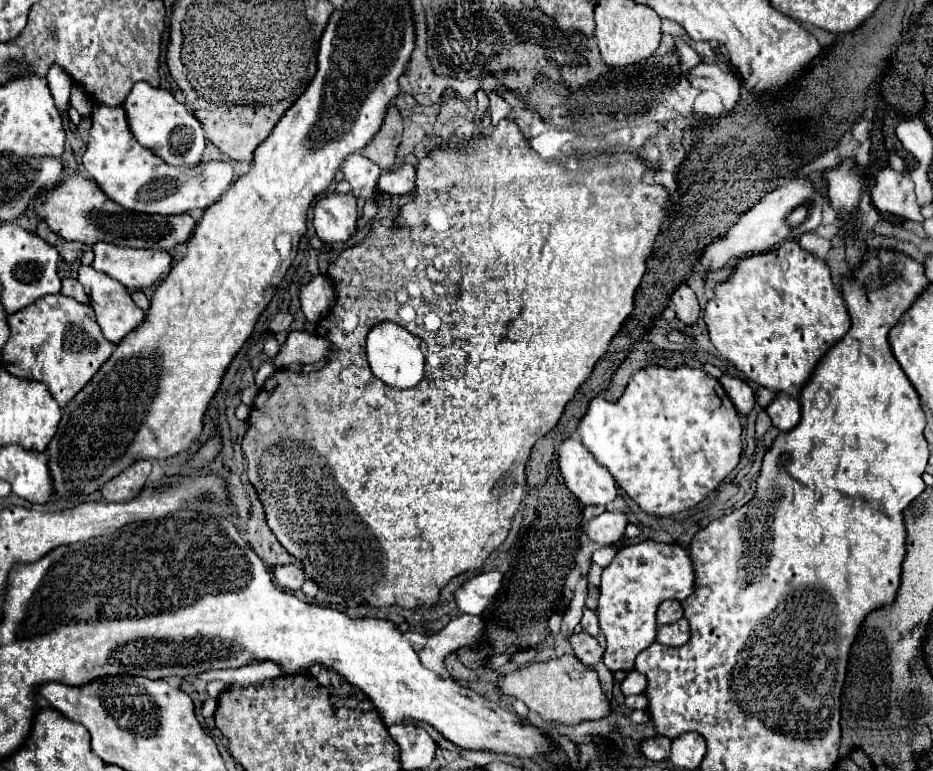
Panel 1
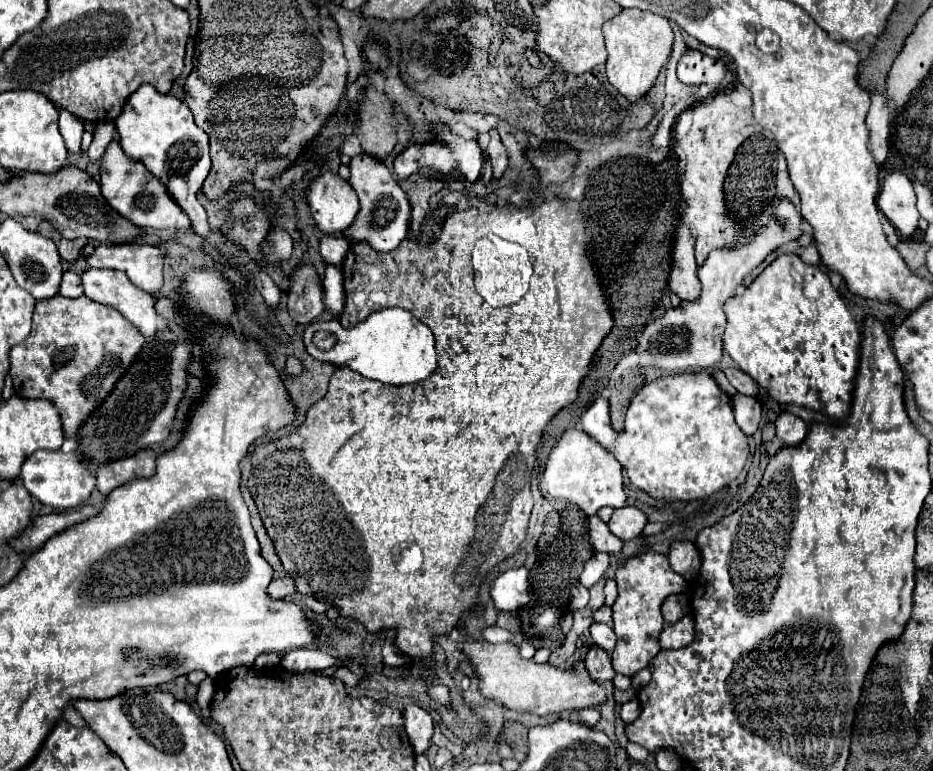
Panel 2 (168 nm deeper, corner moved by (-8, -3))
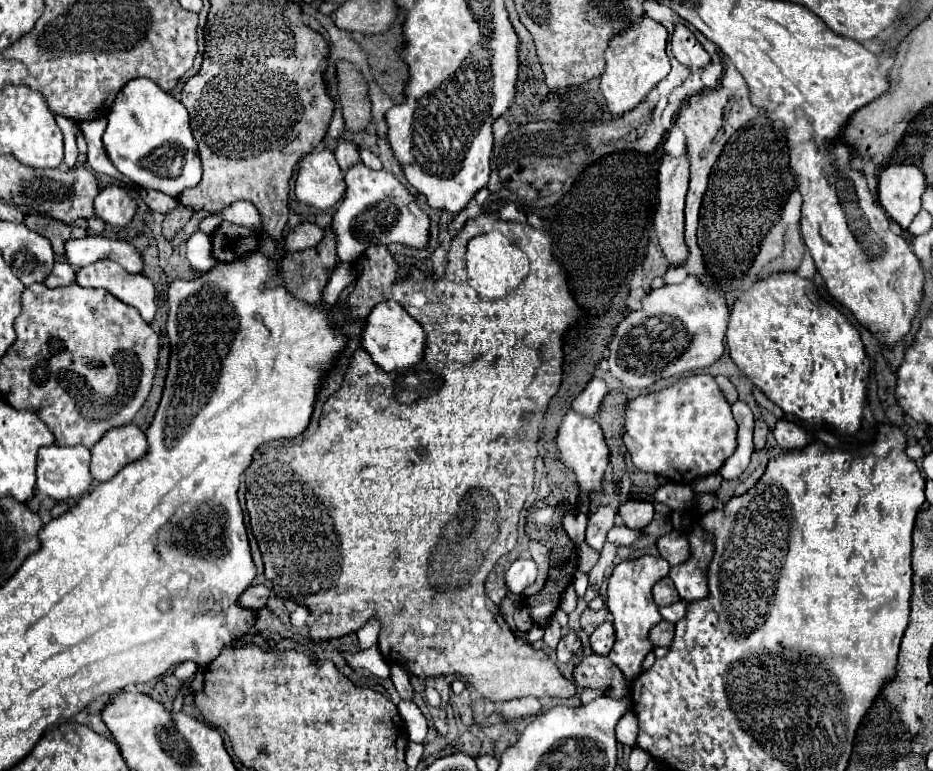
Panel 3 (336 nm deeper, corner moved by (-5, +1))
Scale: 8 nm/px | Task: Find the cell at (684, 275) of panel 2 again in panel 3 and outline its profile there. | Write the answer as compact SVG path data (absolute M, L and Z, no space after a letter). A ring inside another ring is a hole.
M664 152L662 164L658 170L658 208L654 214L654 228L660 240L660 248L672 266L678 266L688 258L688 248L684 244L684 198L688 192L688 178L690 178L688 168L690 168L690 162L686 152L678 158Z

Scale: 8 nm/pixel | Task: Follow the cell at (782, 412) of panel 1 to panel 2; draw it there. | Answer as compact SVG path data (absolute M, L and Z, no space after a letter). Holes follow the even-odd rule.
M789 412L779 414L775 426L777 426L777 436L783 440L785 446L797 446L807 436L807 424L799 416L793 416Z

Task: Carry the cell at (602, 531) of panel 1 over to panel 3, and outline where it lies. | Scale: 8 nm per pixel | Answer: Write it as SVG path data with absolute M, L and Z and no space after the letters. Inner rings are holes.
M626 500L618 508L618 516L628 528L646 528L654 516L654 506L644 500Z

